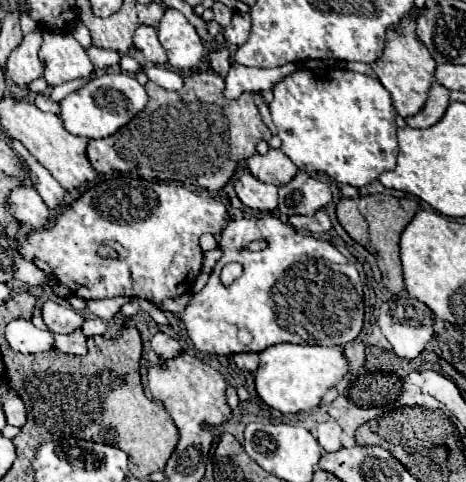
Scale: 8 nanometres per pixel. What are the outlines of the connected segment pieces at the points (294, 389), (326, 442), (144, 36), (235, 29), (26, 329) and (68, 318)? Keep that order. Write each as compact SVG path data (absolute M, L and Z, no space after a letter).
M274 344L260 352L260 366L256 370L256 392L274 410L282 414L296 414L312 410L320 404L328 388L332 388L348 370L348 360L338 348L326 346L298 346L298 344Z
M326 420L322 424L318 424L316 428L316 440L318 444L326 450L326 452L336 452L342 448L340 444L340 434L342 434L342 428L338 426L336 420Z
M138 26L134 32L134 46L146 56L148 62L154 64L166 64L166 50L158 42L156 28L152 26Z
M234 14L230 26L226 28L226 40L232 46L242 46L250 34L250 14Z
M24 318L12 320L6 326L6 340L12 346L12 350L24 352L24 354L36 354L36 352L54 348L52 334L48 330L36 328L30 320L24 320Z
M52 300L44 302L42 318L44 318L48 330L58 332L58 334L70 334L76 328L80 328L84 322L84 318L76 310L60 306L58 302L52 302Z

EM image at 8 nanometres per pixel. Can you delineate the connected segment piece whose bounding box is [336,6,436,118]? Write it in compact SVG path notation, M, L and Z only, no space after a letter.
M414 6L400 22L392 24L386 30L386 48L384 48L384 54L374 64L362 64L362 62L340 62L340 64L336 64L336 68L346 68L346 70L362 72L366 76L372 76L372 78L380 80L382 86L392 96L394 110L402 118L414 116L416 112L420 112L420 108L426 102L426 94L430 90L430 84L434 80L434 70L436 70L434 58L424 48L424 44L420 44L420 38L416 36L416 18L418 18L418 14L420 14L420 8Z

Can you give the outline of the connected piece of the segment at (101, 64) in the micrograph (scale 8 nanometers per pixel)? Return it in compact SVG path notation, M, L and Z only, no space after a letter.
M92 46L88 50L88 54L90 54L90 60L94 62L96 68L108 68L108 66L118 66L120 64L120 54L112 52L112 50L102 50L102 48Z

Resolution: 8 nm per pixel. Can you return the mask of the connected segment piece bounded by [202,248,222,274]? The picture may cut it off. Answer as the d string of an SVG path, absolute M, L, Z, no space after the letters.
M214 248L214 250L210 250L210 252L206 252L204 254L204 264L202 264L202 272L206 272L206 274L210 274L212 272L212 268L214 268L214 264L216 264L216 260L220 258L220 248Z

